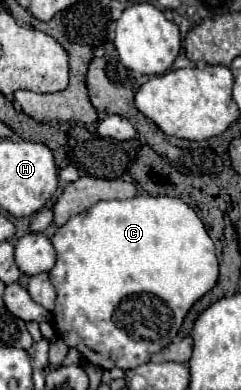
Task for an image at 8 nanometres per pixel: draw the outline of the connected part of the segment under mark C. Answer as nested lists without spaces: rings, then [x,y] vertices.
[[[137,195],[133,199],[123,199],[123,201],[99,201],[89,211],[71,217],[63,227],[59,227],[57,233],[53,235],[51,243],[57,251],[57,263],[53,267],[53,287],[57,289],[57,303],[55,303],[55,311],[53,311],[55,327],[69,347],[77,347],[77,351],[83,357],[87,357],[89,363],[99,365],[101,369],[121,367],[127,371],[127,369],[135,369],[135,367],[147,363],[153,353],[161,351],[163,347],[167,347],[171,343],[171,339],[177,335],[187,311],[193,307],[193,303],[197,299],[201,299],[209,289],[213,289],[213,285],[217,283],[217,277],[219,277],[219,261],[215,255],[215,245],[213,245],[203,221],[197,217],[197,213],[185,201],[181,201],[177,197]]]

